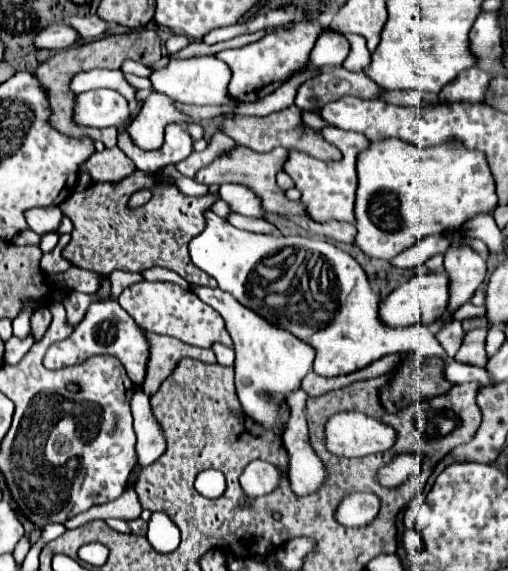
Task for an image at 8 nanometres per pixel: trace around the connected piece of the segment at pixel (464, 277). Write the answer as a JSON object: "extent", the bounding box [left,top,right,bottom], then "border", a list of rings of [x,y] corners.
{"extent":[441,248,485,326],"border":[[[449,248],[445,254],[445,272],[449,278],[449,304],[441,318],[441,326],[453,320],[453,314],[459,306],[471,300],[475,290],[485,278],[485,258],[481,258],[471,248]]]}

